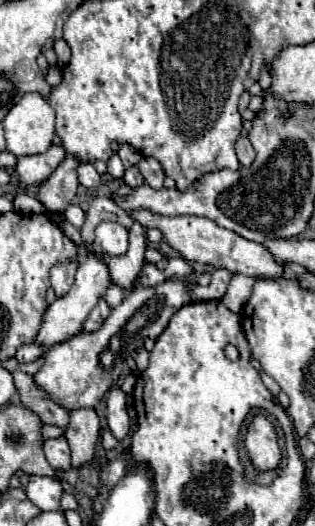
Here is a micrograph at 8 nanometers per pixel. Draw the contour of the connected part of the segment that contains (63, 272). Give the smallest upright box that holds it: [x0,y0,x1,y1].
[50,259,78,295]

